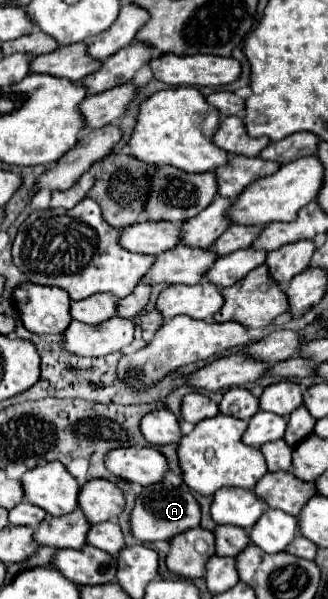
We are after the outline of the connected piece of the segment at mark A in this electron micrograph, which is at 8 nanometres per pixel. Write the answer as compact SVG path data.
M162 482L146 486L138 492L134 508L130 512L130 530L134 538L138 538L140 542L170 540L180 532L196 528L198 524L200 524L200 506L186 486L168 488Z

